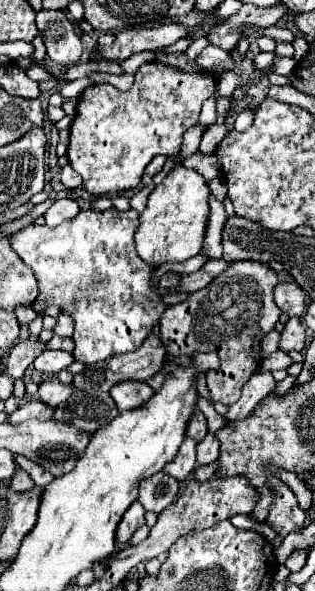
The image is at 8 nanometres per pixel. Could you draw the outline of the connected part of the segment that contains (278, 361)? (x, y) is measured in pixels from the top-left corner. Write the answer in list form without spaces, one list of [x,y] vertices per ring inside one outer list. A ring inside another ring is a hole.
[[[276,350],[270,356],[266,356],[266,360],[262,360],[262,366],[266,370],[286,370],[290,364],[292,364],[292,360],[284,350]]]

